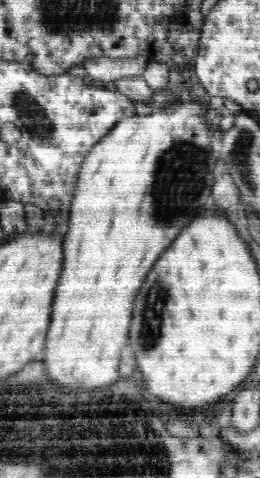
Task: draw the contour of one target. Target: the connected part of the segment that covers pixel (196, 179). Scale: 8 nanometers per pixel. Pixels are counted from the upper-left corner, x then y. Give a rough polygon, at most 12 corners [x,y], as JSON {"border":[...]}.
{"border":[[190,98],[120,120],[80,168],[44,365],[118,379],[138,289],[214,206]]}

